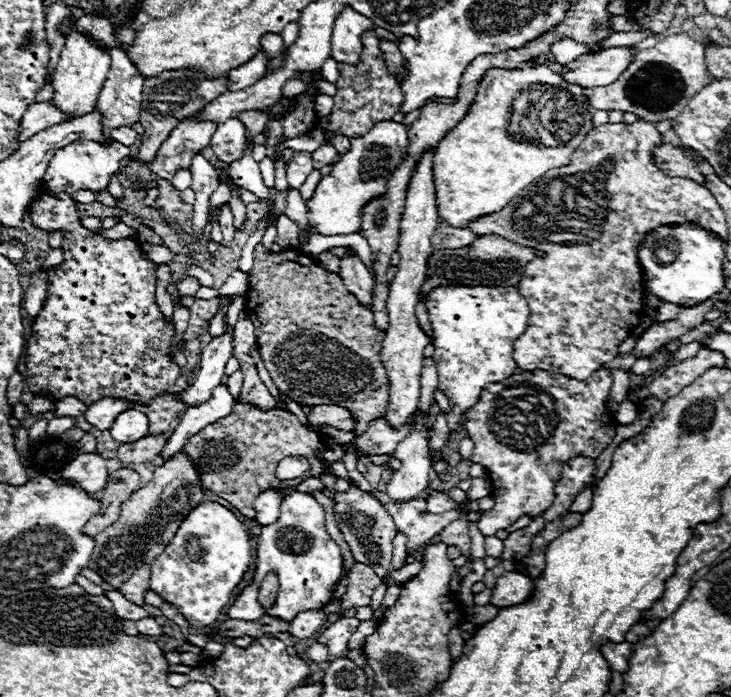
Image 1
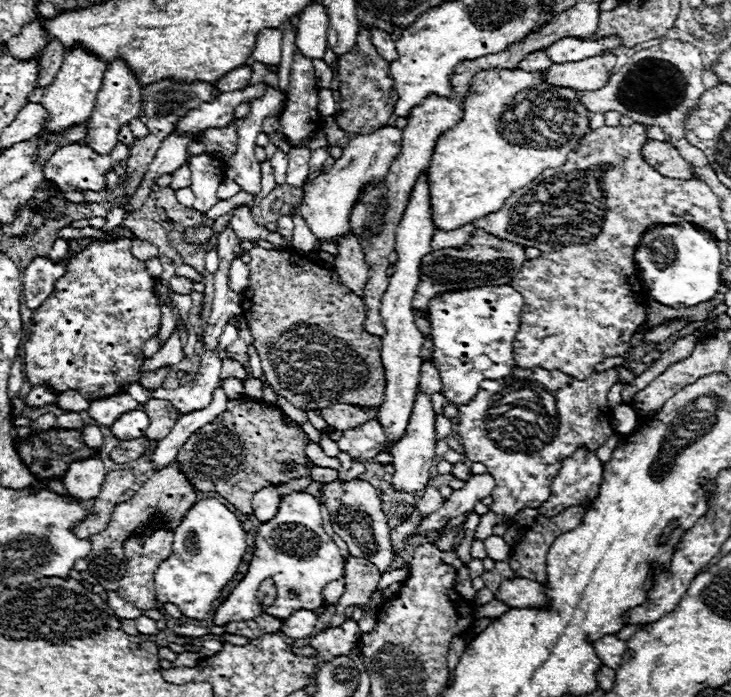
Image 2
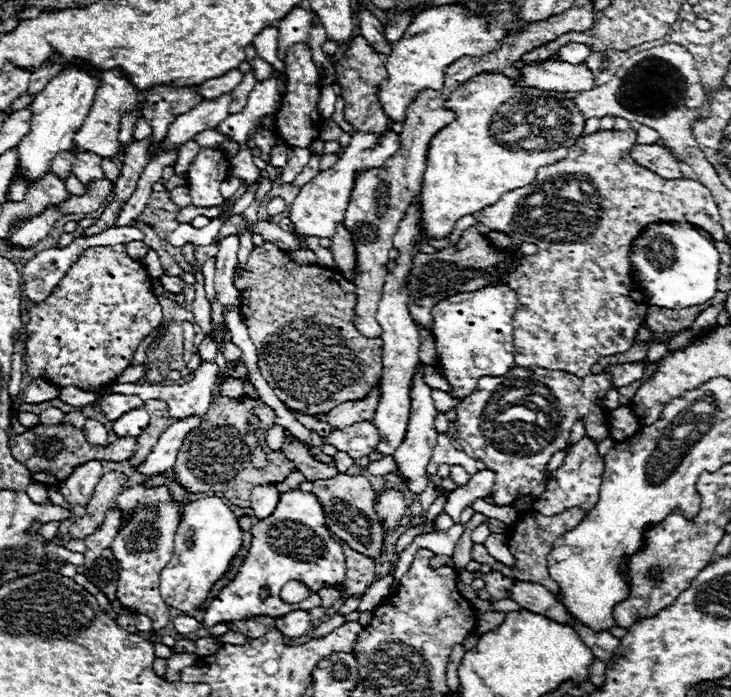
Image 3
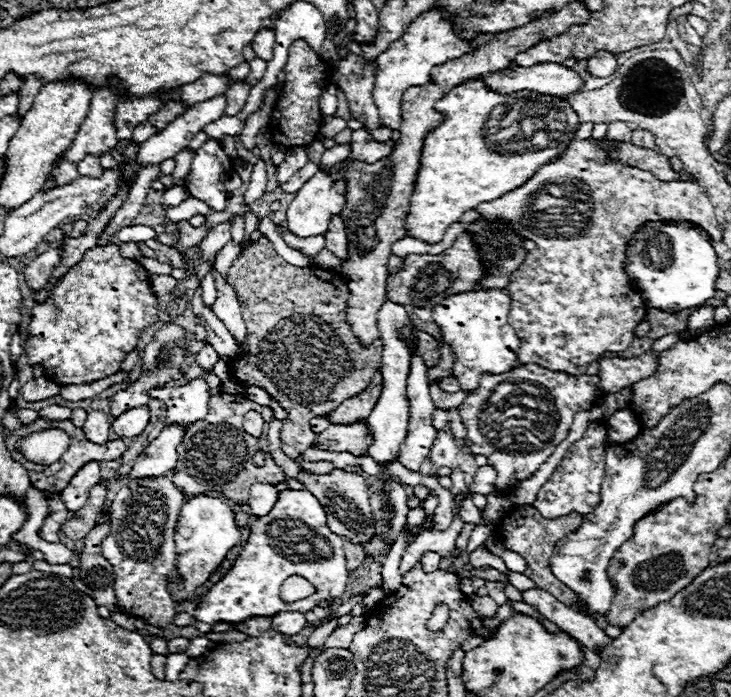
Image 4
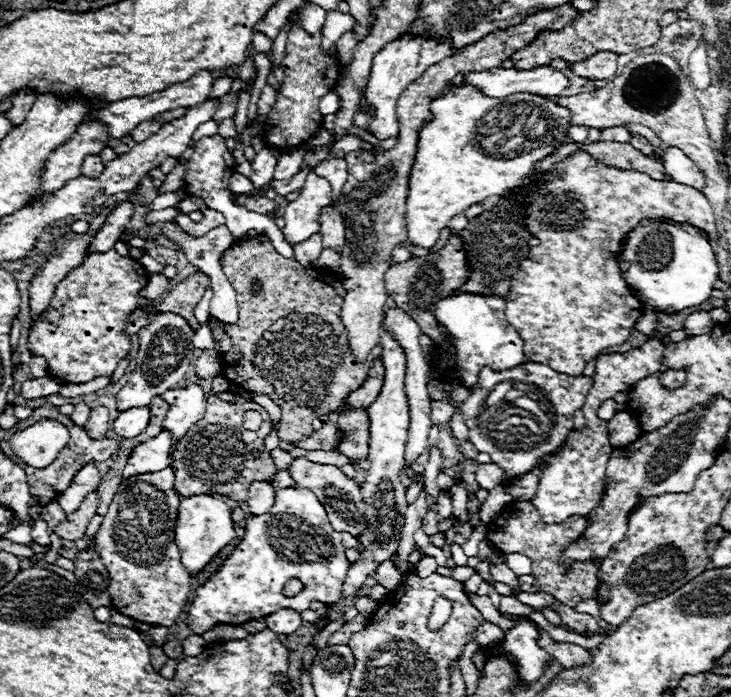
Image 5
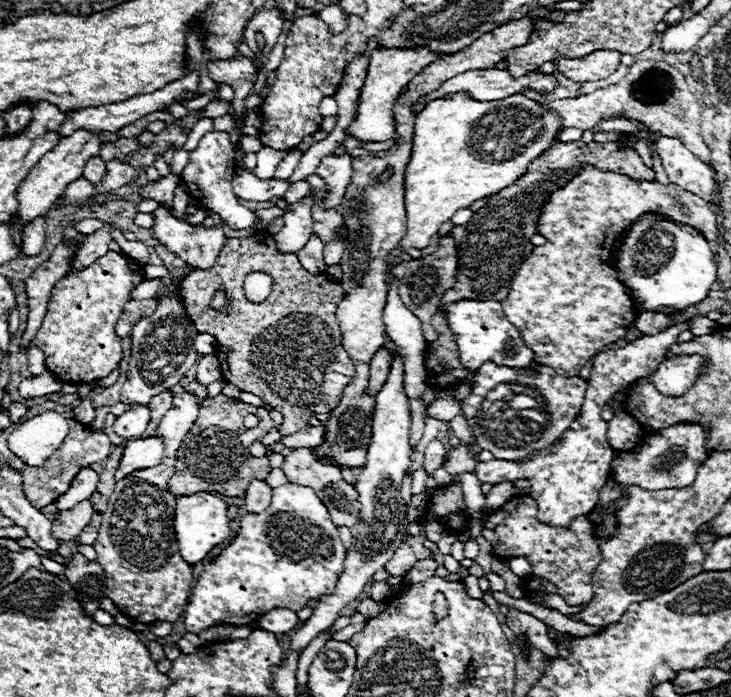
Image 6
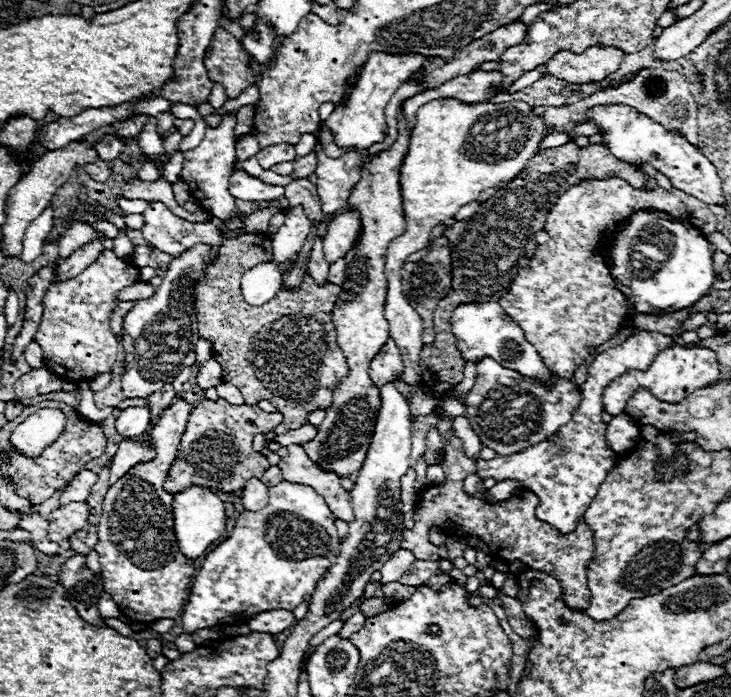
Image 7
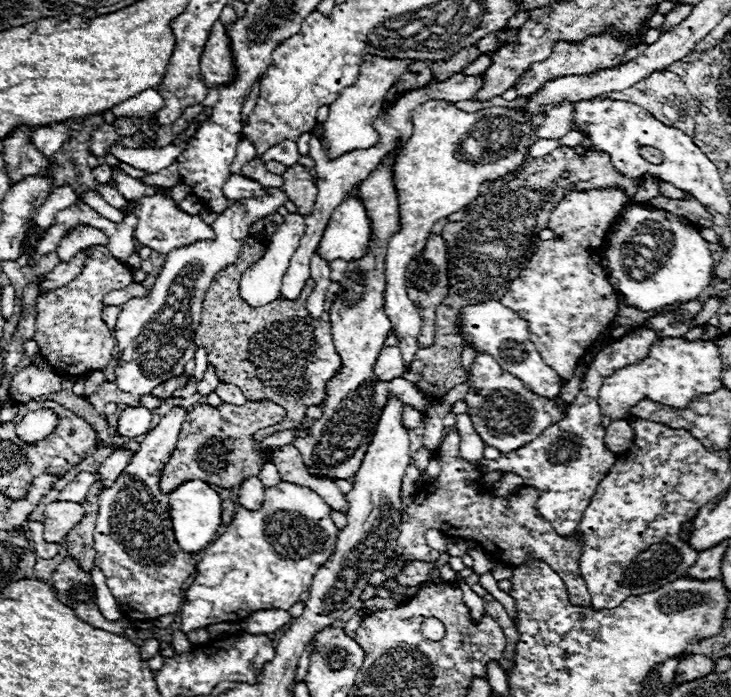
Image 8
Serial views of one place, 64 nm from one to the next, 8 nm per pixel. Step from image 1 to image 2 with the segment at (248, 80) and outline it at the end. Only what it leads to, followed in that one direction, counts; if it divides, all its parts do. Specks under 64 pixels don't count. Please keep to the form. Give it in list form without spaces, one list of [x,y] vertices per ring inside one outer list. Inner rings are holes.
[[[240,66],[232,72],[228,72],[226,76],[222,76],[220,80],[216,80],[220,92],[232,92],[232,90],[242,90],[244,86],[248,86],[248,80],[252,76],[252,66]]]

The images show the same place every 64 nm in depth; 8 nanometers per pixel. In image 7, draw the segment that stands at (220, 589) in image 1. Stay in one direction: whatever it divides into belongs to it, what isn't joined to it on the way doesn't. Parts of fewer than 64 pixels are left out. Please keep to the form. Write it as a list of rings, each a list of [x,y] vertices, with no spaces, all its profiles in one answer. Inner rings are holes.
[[[192,486],[180,494],[174,496],[174,532],[178,538],[180,552],[192,560],[200,558],[208,546],[212,546],[216,540],[220,540],[226,532],[226,514],[224,514],[224,502],[208,488]]]

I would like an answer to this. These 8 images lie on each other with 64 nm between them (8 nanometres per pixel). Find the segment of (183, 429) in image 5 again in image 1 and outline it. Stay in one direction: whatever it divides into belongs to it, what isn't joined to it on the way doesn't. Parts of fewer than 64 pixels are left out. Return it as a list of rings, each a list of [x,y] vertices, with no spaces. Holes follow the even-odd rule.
[[[224,318],[224,334],[212,338],[208,346],[204,346],[200,354],[200,370],[196,380],[192,380],[190,388],[182,390],[182,400],[188,406],[196,406],[206,402],[212,396],[212,390],[224,382],[226,362],[232,356],[234,330],[228,328],[228,318]]]

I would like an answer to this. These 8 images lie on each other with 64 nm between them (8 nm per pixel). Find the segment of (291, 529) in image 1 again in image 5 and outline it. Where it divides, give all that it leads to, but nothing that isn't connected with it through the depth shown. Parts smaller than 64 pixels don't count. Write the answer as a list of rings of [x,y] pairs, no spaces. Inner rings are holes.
[[[280,488],[276,490],[276,500],[268,514],[250,516],[246,520],[242,542],[226,558],[224,566],[196,590],[184,622],[196,634],[204,634],[216,624],[238,626],[282,608],[306,612],[314,600],[336,604],[342,596],[348,566],[340,532],[330,526],[326,510],[312,490]],[[292,576],[302,578],[306,590],[294,598],[286,598],[282,588]]]

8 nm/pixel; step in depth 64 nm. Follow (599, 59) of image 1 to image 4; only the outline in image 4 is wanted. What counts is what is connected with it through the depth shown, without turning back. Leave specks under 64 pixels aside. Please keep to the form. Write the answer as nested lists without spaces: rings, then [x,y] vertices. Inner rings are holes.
[[[556,62],[536,64],[532,68],[524,68],[524,66],[506,68],[486,74],[482,78],[492,90],[500,94],[508,94],[516,90],[534,90],[540,94],[566,96],[578,92],[578,86],[584,86],[584,80],[578,72]]]

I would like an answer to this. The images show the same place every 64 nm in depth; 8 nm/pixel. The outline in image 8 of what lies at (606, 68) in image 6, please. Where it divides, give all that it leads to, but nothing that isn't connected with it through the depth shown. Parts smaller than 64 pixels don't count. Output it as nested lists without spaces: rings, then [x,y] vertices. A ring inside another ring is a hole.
[[[612,34],[588,36],[582,44],[576,44],[576,46],[566,44],[566,42],[558,42],[548,60],[544,60],[542,64],[532,64],[532,68],[516,80],[518,94],[532,94],[536,88],[540,88],[540,84],[544,84],[548,80],[554,80],[554,78],[560,78],[560,76],[592,74],[592,72],[600,72],[602,68],[614,68],[616,64],[622,62],[626,50],[628,50],[628,44],[616,40]]]

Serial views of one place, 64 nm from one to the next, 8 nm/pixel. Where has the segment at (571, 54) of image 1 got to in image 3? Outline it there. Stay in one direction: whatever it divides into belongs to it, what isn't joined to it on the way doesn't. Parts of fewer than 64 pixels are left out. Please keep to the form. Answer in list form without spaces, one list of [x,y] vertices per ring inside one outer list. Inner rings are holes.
[[[568,42],[566,46],[562,46],[558,50],[558,58],[562,62],[570,62],[570,64],[580,64],[584,62],[588,56],[592,54],[592,48],[586,44],[576,44],[576,42]]]

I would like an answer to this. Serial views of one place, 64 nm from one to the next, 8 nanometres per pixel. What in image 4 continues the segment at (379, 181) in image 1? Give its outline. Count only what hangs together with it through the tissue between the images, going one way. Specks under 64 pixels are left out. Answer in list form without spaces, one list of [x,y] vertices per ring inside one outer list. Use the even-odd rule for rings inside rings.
[[[354,130],[352,140],[350,140],[350,162],[368,162],[374,164],[382,160],[384,156],[392,154],[394,142],[376,142],[366,130]],[[316,172],[300,188],[296,198],[288,204],[288,210],[286,210],[288,230],[300,238],[318,236],[318,234],[324,236],[324,232],[328,232],[328,224],[330,224],[332,216],[342,214],[344,202],[346,202],[346,176],[342,176],[340,180],[332,180],[332,176],[328,176],[326,172]]]

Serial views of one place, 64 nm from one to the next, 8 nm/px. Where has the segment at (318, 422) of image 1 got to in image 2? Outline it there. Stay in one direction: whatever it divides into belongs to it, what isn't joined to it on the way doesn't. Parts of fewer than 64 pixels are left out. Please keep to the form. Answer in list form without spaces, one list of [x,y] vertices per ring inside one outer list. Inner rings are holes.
[[[336,404],[332,408],[322,408],[318,410],[318,416],[322,420],[326,420],[330,426],[334,426],[336,430],[350,430],[356,428],[360,424],[364,424],[370,418],[376,418],[376,410],[374,412],[364,412],[356,406],[350,404]]]

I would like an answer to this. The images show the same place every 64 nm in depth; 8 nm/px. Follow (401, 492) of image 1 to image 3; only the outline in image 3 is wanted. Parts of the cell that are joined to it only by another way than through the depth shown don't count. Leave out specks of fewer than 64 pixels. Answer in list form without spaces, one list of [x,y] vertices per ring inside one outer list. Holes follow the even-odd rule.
[[[422,364],[418,366],[418,372],[416,372],[416,378],[412,382],[411,397],[411,410],[410,418],[408,422],[408,432],[404,436],[404,442],[400,444],[400,448],[392,454],[394,456],[394,462],[398,466],[398,474],[408,480],[406,486],[414,492],[414,494],[420,494],[424,492],[426,484],[428,484],[428,476],[426,476],[426,470],[428,470],[428,462],[432,458],[432,452],[434,452],[434,446],[436,446],[436,438],[438,438],[438,432],[434,430],[434,418],[436,418],[436,408],[434,408],[434,402],[430,398],[430,388],[424,384],[422,380]]]

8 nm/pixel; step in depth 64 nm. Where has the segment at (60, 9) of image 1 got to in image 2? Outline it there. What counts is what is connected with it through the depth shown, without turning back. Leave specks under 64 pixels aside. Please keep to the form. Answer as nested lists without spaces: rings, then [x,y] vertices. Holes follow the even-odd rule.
[[[50,38],[46,50],[44,50],[44,56],[42,56],[42,68],[40,68],[40,74],[38,74],[38,86],[48,86],[56,72],[60,70],[60,64],[62,64],[62,54],[64,54],[64,46],[60,44],[60,40],[56,38]]]

